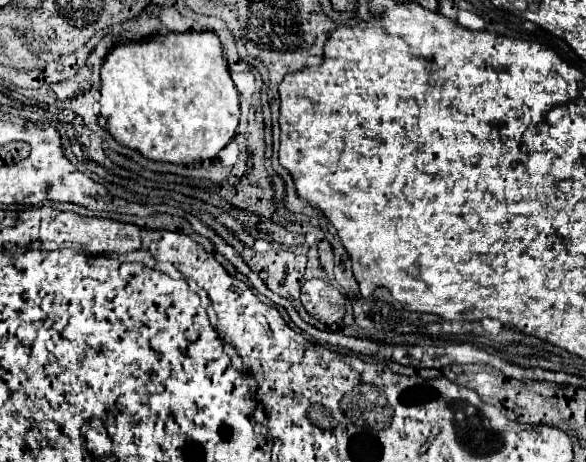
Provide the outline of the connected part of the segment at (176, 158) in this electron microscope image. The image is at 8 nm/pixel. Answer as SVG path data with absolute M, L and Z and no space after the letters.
M167 32L167 34L159 34L159 38L149 38L149 40L143 40L143 42L121 42L105 58L101 74L103 74L101 76L103 86L101 86L101 100L99 100L99 104L101 104L101 116L107 118L107 130L109 130L109 134L119 144L137 150L147 160L171 162L171 164L193 164L193 162L199 162L199 160L213 160L227 146L227 142L237 132L239 116L241 116L239 92L237 92L237 88L235 88L235 84L233 84L233 80L229 76L221 42L219 42L219 38L213 32L183 32L183 34Z

